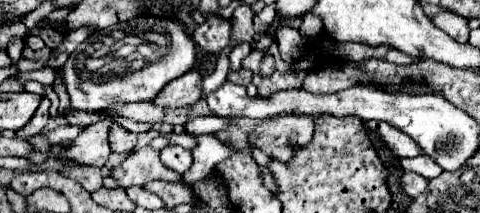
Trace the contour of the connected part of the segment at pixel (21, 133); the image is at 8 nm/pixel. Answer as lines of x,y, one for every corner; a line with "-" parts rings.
42,98
40,106
38,106
38,110
36,110
36,114
34,114
34,118
32,118
32,120
26,124
26,128
18,130
18,138
22,138
22,140
28,140
30,136
36,136
36,134
40,134
40,132
44,130
44,126
46,126
48,118
50,118
50,114
48,114
48,108
50,108
50,100
48,100
48,98

